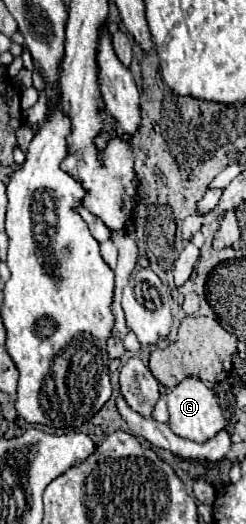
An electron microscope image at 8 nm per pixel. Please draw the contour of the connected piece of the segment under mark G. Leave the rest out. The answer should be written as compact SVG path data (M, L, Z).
M187 377L183 379L175 389L167 393L167 411L169 411L169 427L175 435L191 439L195 443L205 443L211 437L215 437L221 429L225 429L227 421L223 417L223 411L217 403L217 397L213 391L199 379Z

